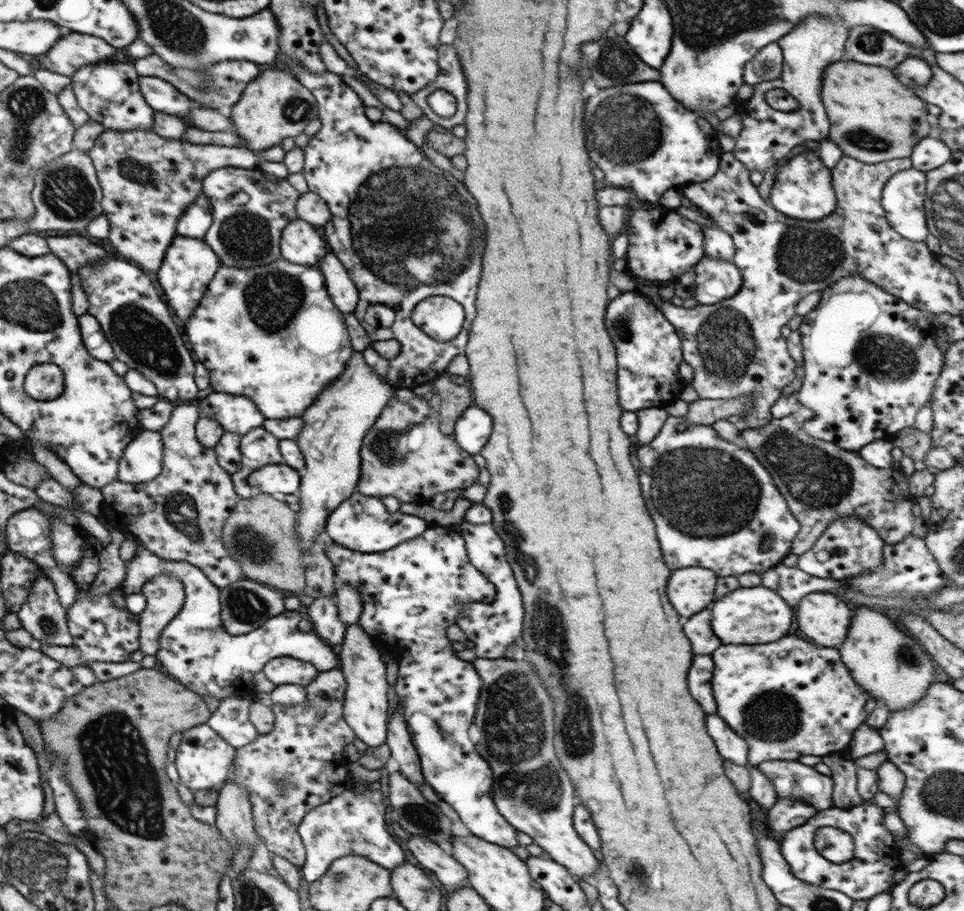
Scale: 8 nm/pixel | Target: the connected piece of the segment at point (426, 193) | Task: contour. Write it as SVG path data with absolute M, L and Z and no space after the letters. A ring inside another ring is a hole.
M296 61L288 65L288 70L315 96L318 103L318 118L322 127L311 136L303 149L304 166L301 173L307 180L309 191L325 200L330 209L330 220L320 231L328 249L340 259L358 289L359 299L353 314L366 329L372 342L398 340L400 343L400 352L395 358L386 359L370 346L361 352L364 361L392 388L414 390L417 386L432 384L446 373L455 356L465 354L470 324L476 316L474 296L478 292L482 270L480 260L486 246L486 226L478 214L476 200L452 174L434 167L423 149L417 147L402 129L391 123L369 119L362 99L342 80L341 75L328 71L314 74ZM436 295L452 297L468 312L468 324L446 342L429 337L411 319L416 304L423 298ZM378 304L394 310L392 328L374 328L364 321L368 308Z

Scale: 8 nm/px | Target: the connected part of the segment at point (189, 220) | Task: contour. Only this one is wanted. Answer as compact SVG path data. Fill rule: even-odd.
M201 193L178 222L178 236L203 239L213 220L211 201Z

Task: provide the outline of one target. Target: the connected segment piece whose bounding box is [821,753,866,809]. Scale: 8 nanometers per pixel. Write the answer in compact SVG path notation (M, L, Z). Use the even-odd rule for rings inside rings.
M833 753L821 758L822 763L831 770L834 808L849 809L866 802L857 791L856 765L850 754Z

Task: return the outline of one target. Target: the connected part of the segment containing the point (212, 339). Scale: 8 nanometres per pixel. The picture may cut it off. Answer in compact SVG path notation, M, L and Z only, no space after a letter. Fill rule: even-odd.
M282 259L264 266L246 269L220 265L220 274L215 275L216 282L212 282L212 290L208 290L208 298L204 298L204 306L200 306L200 310L195 310L196 314L192 313L191 318L184 324L196 358L200 358L199 362L207 368L210 374L209 385L214 388L214 392L240 394L240 396L250 398L266 419L294 418L304 415L304 411L314 403L314 399L318 398L328 385L334 383L344 373L346 364L355 351L344 320L345 315L336 308L329 297L324 275L319 266L300 265Z

